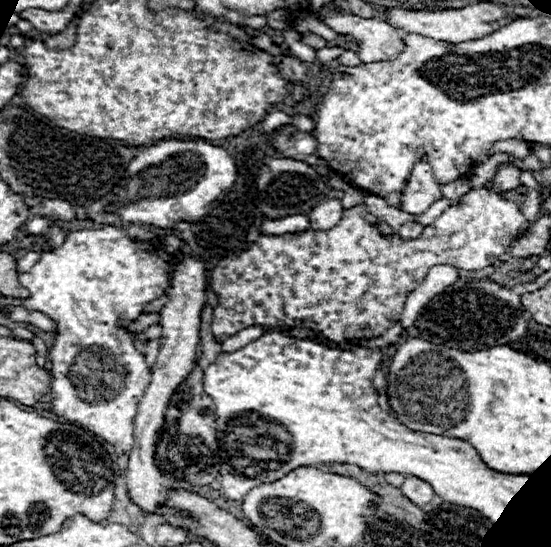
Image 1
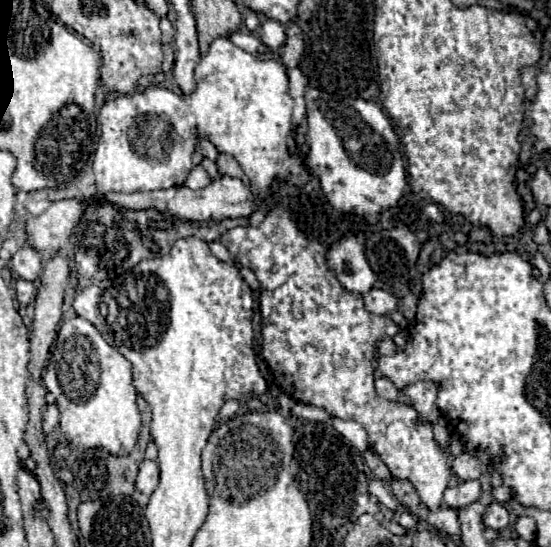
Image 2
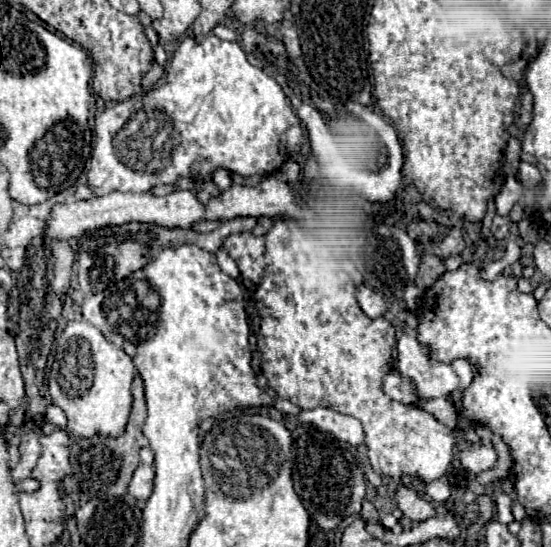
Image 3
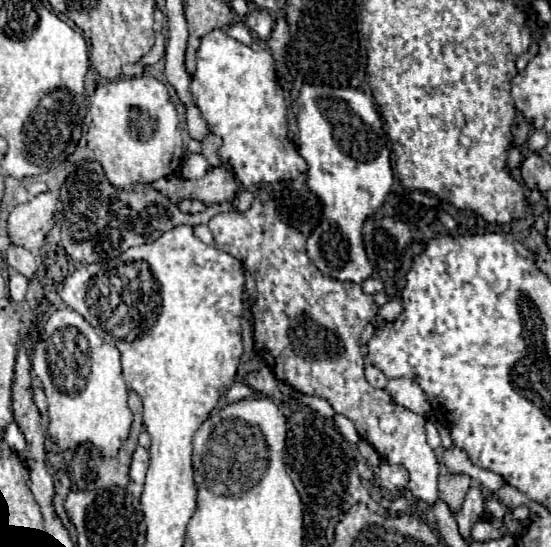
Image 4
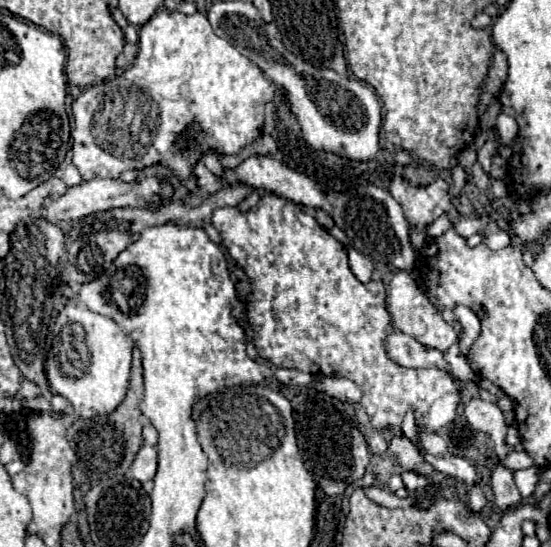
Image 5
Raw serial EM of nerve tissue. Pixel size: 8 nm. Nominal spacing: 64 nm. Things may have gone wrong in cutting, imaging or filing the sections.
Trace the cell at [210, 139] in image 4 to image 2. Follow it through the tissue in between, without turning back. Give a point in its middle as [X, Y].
[227, 165]

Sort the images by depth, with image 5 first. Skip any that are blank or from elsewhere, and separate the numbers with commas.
5, 3, 1, 2, 4

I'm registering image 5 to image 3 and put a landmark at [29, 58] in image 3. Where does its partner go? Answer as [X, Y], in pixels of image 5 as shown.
[1, 48]

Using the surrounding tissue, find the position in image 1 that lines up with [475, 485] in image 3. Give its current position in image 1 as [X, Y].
[531, 178]

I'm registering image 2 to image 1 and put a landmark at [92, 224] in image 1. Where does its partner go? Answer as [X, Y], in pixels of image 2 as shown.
[294, 84]

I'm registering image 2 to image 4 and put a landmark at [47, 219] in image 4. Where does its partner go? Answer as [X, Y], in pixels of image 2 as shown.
[56, 229]

